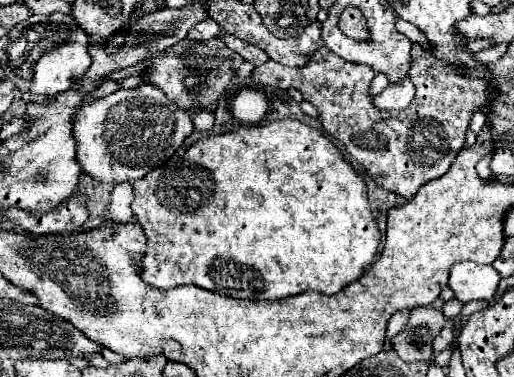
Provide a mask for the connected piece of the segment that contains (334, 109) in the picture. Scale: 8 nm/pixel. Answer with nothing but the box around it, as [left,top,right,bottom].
[252,45,488,199]

